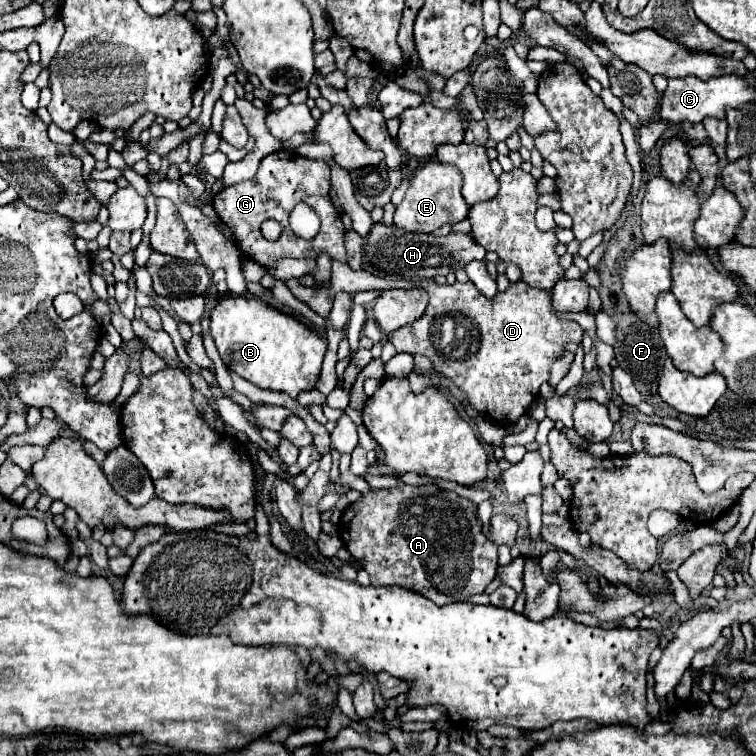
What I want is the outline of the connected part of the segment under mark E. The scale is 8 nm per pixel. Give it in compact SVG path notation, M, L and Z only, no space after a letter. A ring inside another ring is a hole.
M436 160L424 162L410 178L408 192L394 212L394 224L408 232L426 232L428 234L444 224L456 224L456 222L464 220L468 216L470 208L468 208L468 204L464 204L460 188L462 188L462 180L460 180L460 172L456 166L442 164Z

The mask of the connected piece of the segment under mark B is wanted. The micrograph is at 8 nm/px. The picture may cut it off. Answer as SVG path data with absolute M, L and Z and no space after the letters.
M222 298L210 312L210 334L226 366L264 390L286 392L296 398L300 390L312 390L320 376L326 340L288 314L278 312L258 298Z

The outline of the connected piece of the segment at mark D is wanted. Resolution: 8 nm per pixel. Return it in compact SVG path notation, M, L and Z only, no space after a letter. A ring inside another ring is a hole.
M333 260L330 286L312 290L300 286L296 278L286 282L292 294L306 302L316 314L326 318L332 310L334 294L356 294L362 290L384 288L424 288L430 296L426 312L414 324L396 330L390 336L396 352L422 354L432 360L436 372L448 376L462 392L468 394L470 406L498 424L514 424L526 414L528 406L538 398L538 390L550 378L550 366L566 354L566 344L582 342L582 328L578 322L558 318L552 310L550 292L534 288L524 280L510 284L496 300L482 296L472 282L436 284L434 280L406 280L398 276L372 276L364 270L350 270L346 264ZM454 318L476 318L476 328L468 330L456 324Z

